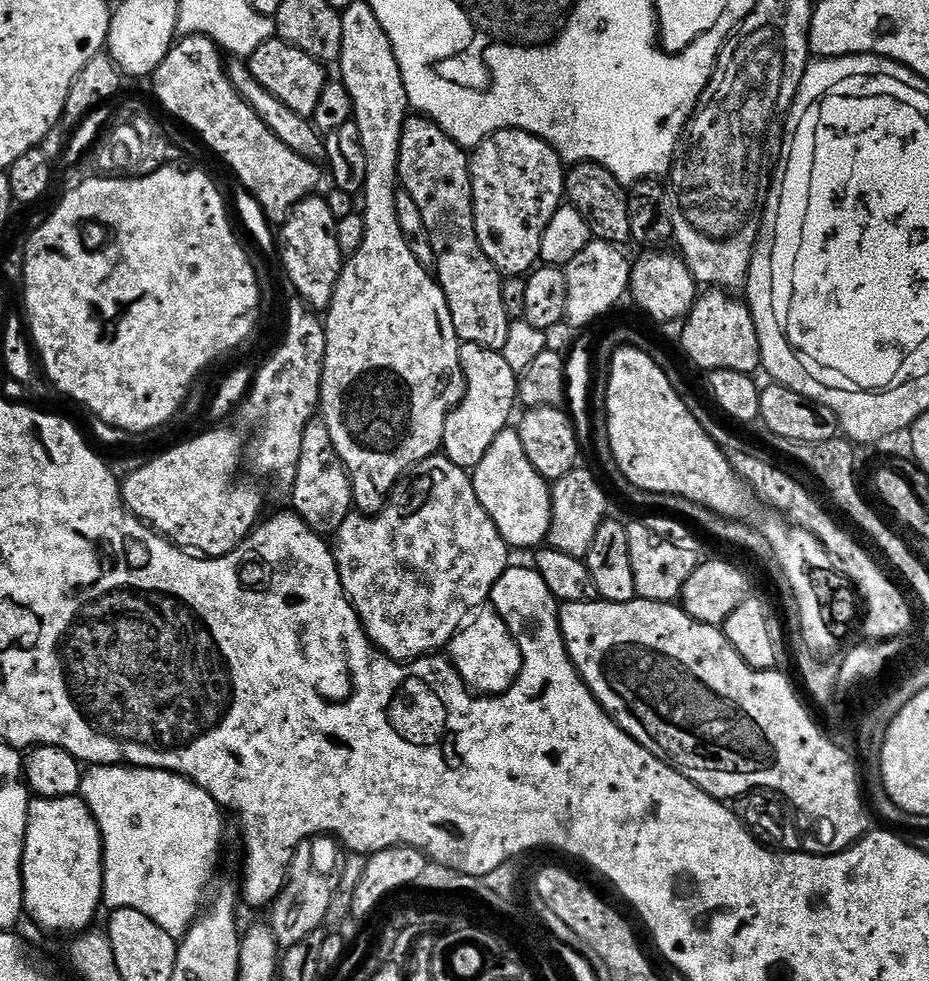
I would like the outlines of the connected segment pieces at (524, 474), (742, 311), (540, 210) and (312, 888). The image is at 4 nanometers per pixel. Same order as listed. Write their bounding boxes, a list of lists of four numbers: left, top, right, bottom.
[[471,427,552,550],[680,290,761,374],[470,128,566,277],[270,842,334,949]]

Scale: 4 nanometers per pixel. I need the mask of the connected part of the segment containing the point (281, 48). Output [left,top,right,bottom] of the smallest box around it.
[247,39,330,118]

